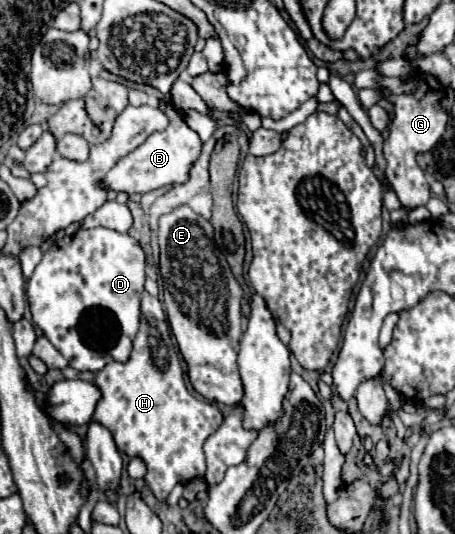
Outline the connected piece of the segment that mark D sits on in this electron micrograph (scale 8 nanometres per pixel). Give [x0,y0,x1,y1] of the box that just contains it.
[27,227,145,371]

